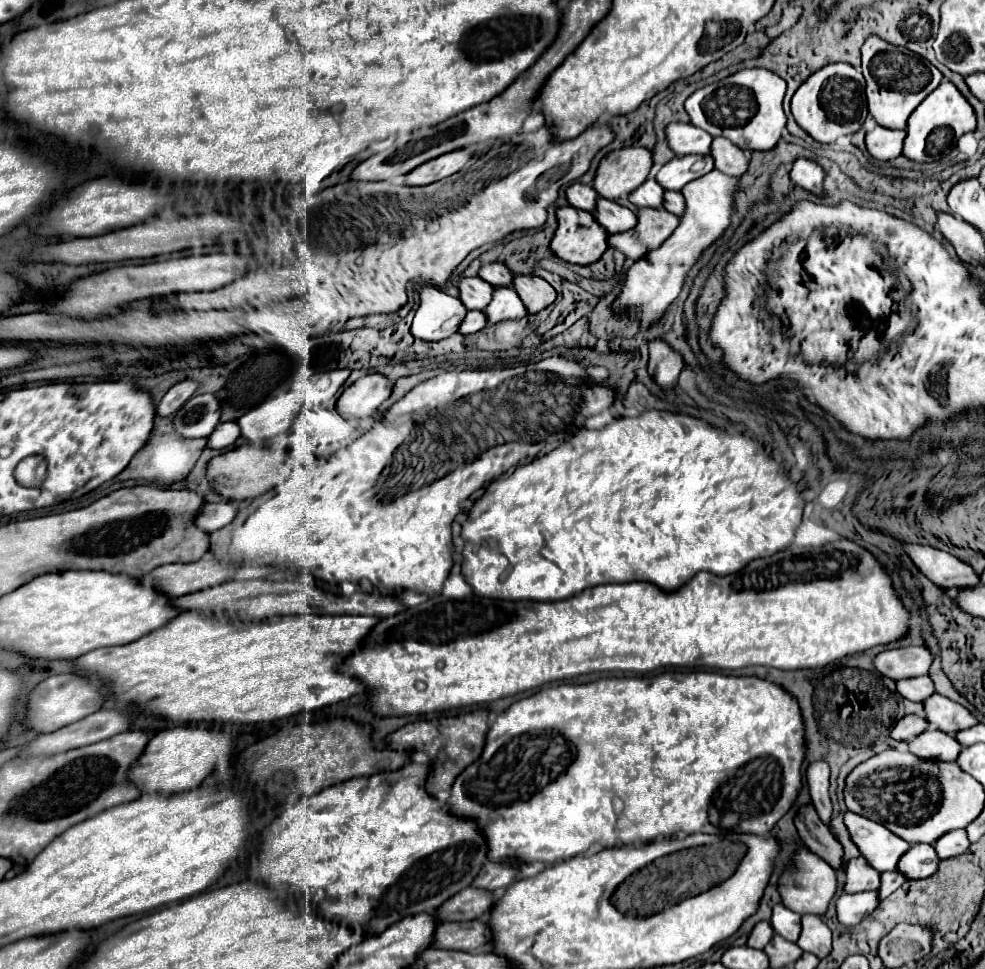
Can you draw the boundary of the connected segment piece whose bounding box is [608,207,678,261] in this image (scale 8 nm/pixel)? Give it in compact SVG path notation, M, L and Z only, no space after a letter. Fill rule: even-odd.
M640 207L636 211L636 217L638 217L636 227L632 227L624 233L608 235L608 245L616 247L632 261L640 259L640 255L646 255L648 251L660 247L660 243L664 243L664 239L668 239L668 235L672 235L672 231L676 229L676 223L678 223L678 217L668 213L662 207L660 209Z

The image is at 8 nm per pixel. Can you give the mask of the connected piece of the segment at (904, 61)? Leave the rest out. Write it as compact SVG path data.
M870 35L862 45L862 75L866 79L868 111L878 125L888 129L906 129L910 113L938 87L942 73L920 55L900 49L878 35Z

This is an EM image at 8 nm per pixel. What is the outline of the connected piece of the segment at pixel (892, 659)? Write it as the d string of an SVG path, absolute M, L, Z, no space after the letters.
M896 647L884 649L874 657L874 669L890 679L908 679L926 675L932 655L926 647Z

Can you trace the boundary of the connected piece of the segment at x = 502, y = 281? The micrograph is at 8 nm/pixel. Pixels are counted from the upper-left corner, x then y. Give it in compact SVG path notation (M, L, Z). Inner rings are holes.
M502 263L482 265L478 277L484 279L486 283L490 283L492 287L512 287L512 273Z

